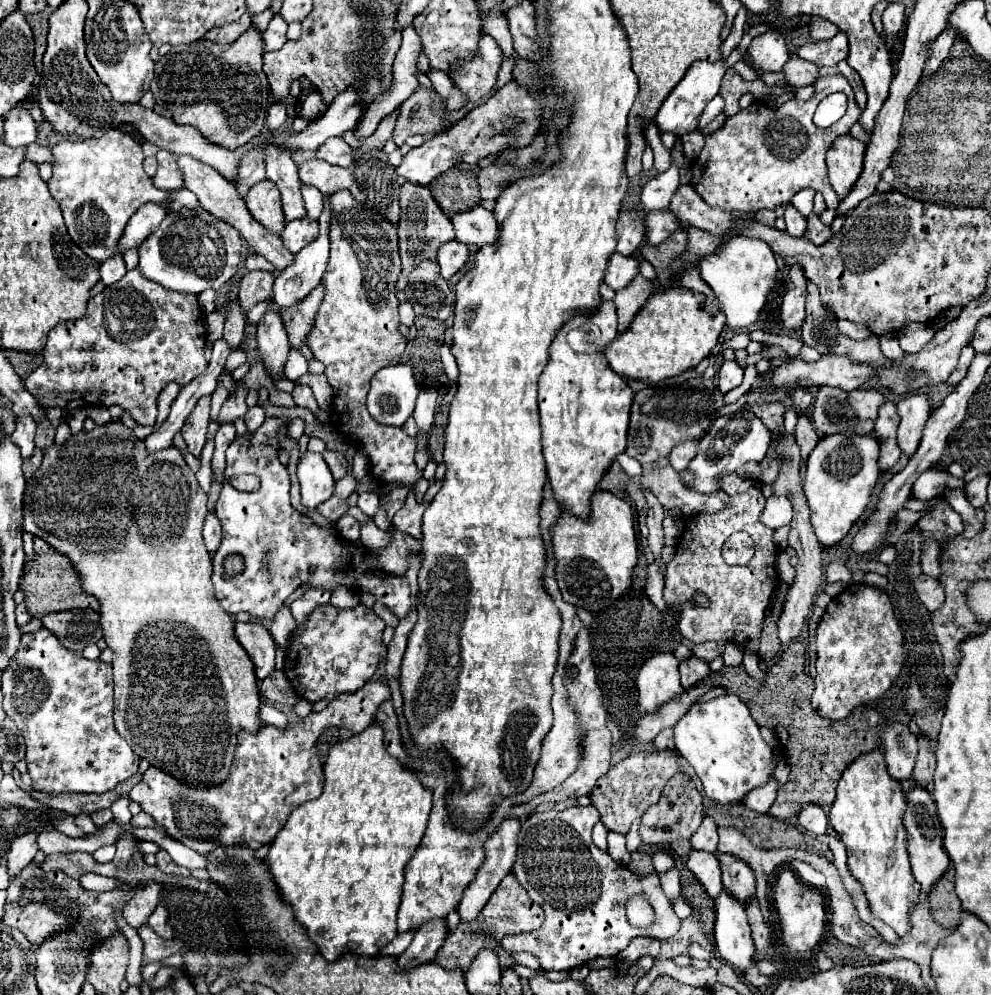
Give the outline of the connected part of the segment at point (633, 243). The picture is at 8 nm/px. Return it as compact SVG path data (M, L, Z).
M626 211L620 213L618 225L616 225L616 233L618 233L618 247L616 251L624 257L630 257L638 251L638 247L644 241L644 223L642 223L642 215Z

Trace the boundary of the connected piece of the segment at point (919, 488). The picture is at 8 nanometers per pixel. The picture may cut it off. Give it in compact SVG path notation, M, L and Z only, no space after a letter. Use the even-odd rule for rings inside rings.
M928 469L924 471L916 483L914 483L914 489L912 489L912 499L918 499L918 501L930 501L934 499L938 493L944 493L944 489L950 489L950 487L958 487L962 489L964 487L964 481L962 479L956 479L952 477L948 471L944 469Z

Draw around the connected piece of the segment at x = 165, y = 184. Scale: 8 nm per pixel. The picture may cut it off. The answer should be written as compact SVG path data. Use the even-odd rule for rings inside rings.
M158 151L158 171L154 175L154 185L164 191L176 191L184 185L184 173L176 165L176 155L170 151Z

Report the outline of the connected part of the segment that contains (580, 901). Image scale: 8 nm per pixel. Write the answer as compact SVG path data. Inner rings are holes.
M590 805L570 807L560 813L534 813L522 823L514 875L530 899L540 903L546 919L536 931L504 937L506 951L528 951L540 959L542 969L570 971L596 957L616 957L638 935L662 941L678 933L680 919L672 913L658 875L638 877L592 843L592 827L598 819L600 813ZM634 895L644 895L652 905L656 917L650 927L632 927L628 923L626 903Z

